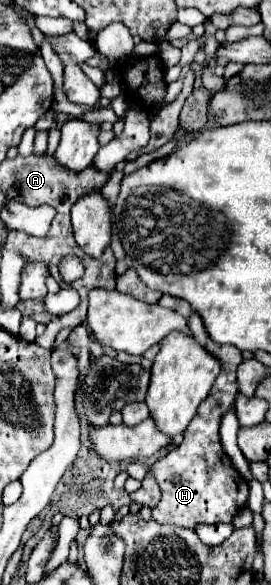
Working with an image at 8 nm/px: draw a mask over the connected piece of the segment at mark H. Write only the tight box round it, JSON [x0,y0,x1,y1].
[152,313,248,529]

